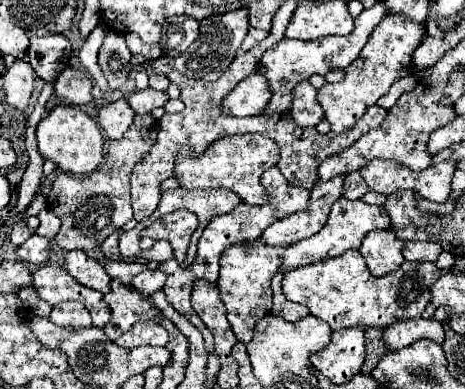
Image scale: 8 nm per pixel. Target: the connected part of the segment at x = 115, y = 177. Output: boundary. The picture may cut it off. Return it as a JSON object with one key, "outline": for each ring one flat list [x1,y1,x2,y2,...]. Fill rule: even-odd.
{"outline":[[135,113,135,119,125,137,121,141,107,143,103,157,105,163,99,165,91,175,77,177,71,173,57,173,47,197,47,207,53,209,53,213,61,219,61,229,55,235,55,241,61,249,81,249,93,257,93,249,99,249,107,235,117,231,119,225,125,225,129,219,133,219,129,201,129,175,135,163,139,163,155,143,155,131,159,131,159,125,151,113]]}

